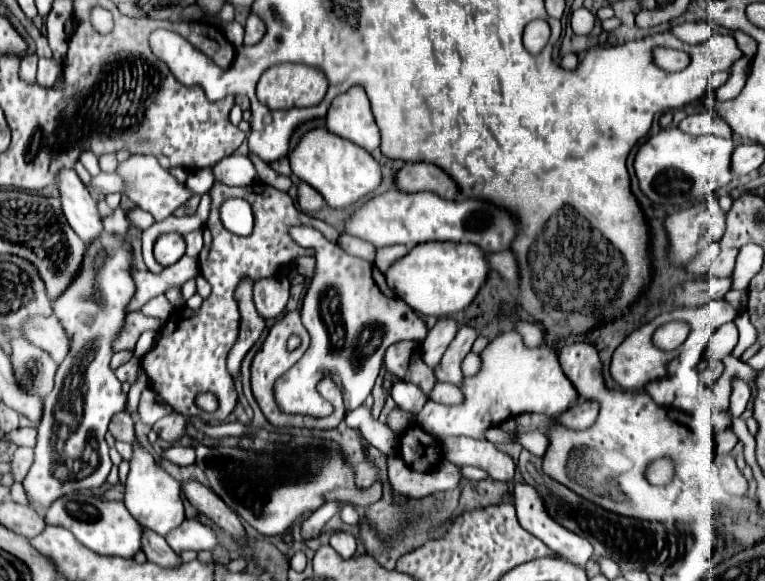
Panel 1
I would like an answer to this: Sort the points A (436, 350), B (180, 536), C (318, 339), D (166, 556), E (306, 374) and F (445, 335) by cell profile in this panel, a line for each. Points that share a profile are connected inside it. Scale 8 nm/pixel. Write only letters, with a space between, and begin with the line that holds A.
A F
B
C E
D

